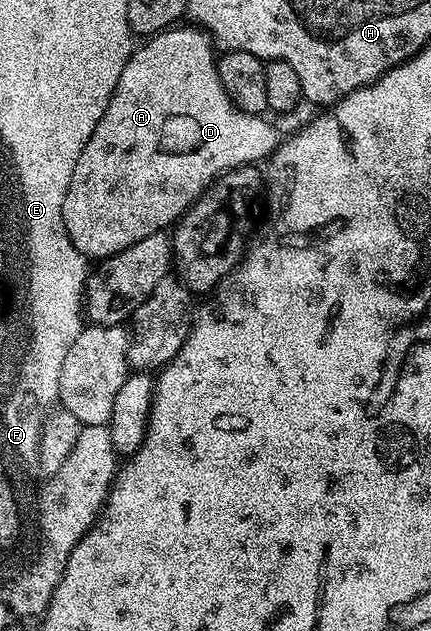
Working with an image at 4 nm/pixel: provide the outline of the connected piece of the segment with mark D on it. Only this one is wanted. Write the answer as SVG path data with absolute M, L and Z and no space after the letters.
M174 24L160 34L152 35L134 49L133 55L115 84L115 96L165 96L165 146L167 146L167 212L101 212L101 162L99 162L99 128L91 132L87 144L75 162L65 187L65 199L61 205L61 216L65 230L69 233L74 247L89 260L104 260L147 236L168 231L173 221L180 219L190 209L189 206L200 194L204 195L209 187L229 170L241 166L260 163L268 159L279 145L279 137L264 117L244 114L234 106L227 96L217 75L218 55L213 54L215 43L200 26Z

